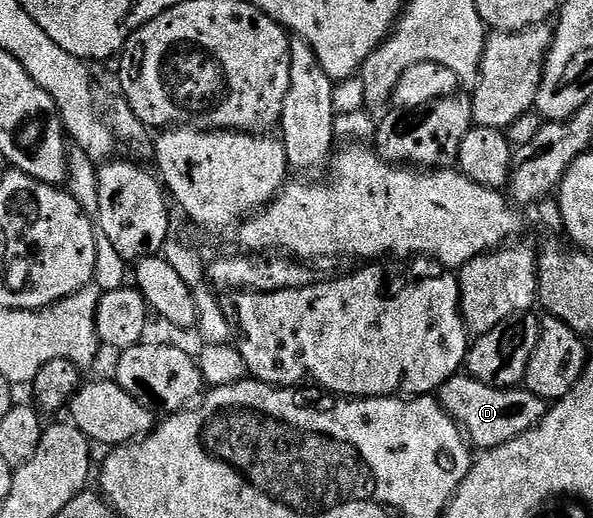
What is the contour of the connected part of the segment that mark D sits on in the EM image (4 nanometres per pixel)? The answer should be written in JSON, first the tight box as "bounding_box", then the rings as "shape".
{"bounding_box":[437,373,549,452],"shape":[[[463,373],[445,381],[437,392],[437,398],[465,432],[470,446],[480,452],[491,451],[521,437],[521,433],[536,427],[549,410],[548,400],[537,397],[531,391],[490,387]]]}

